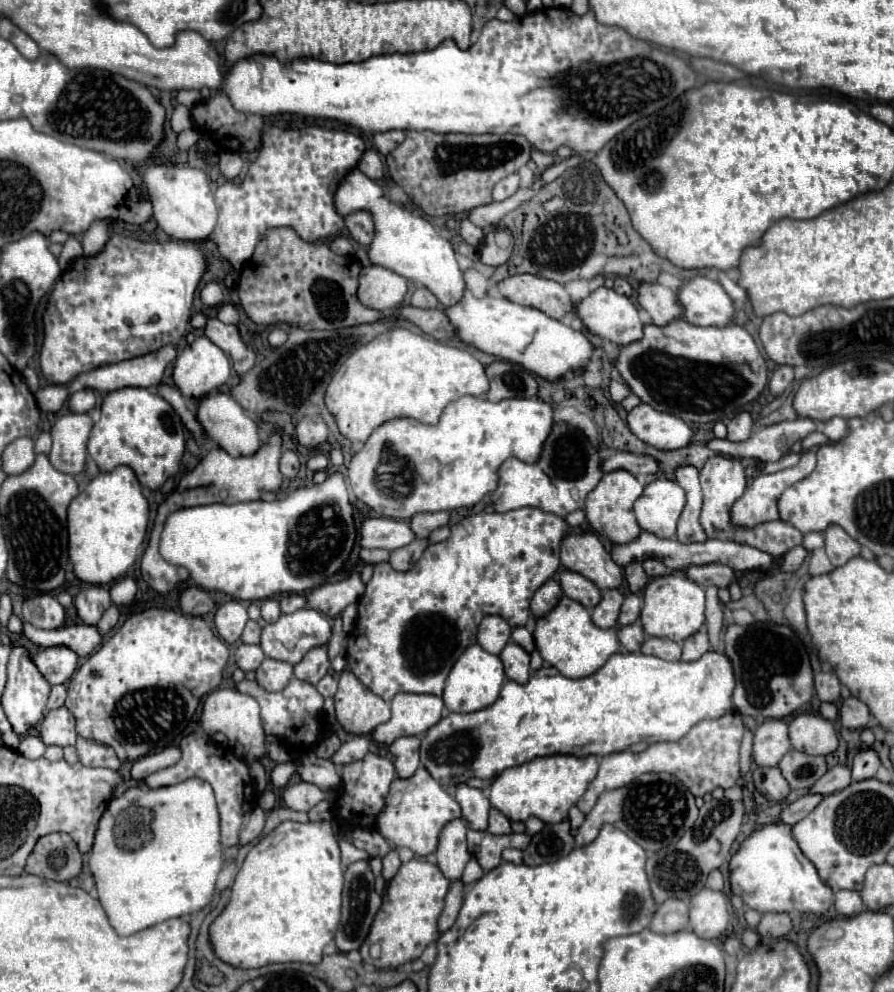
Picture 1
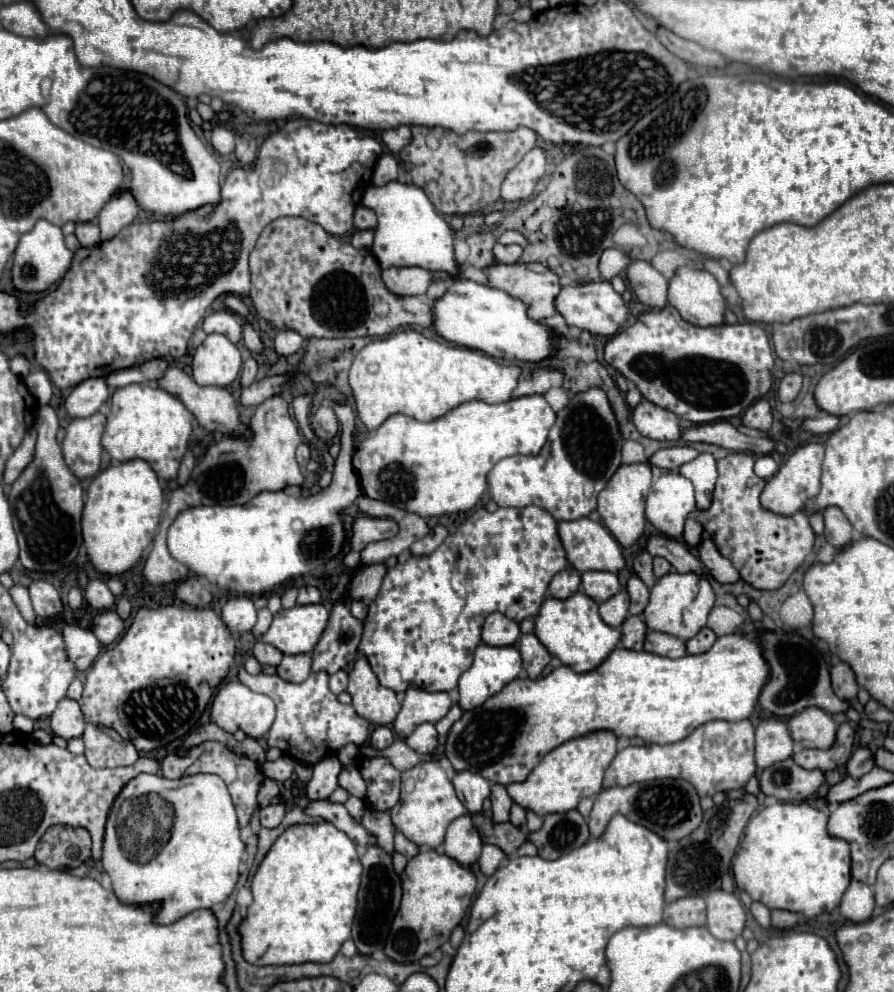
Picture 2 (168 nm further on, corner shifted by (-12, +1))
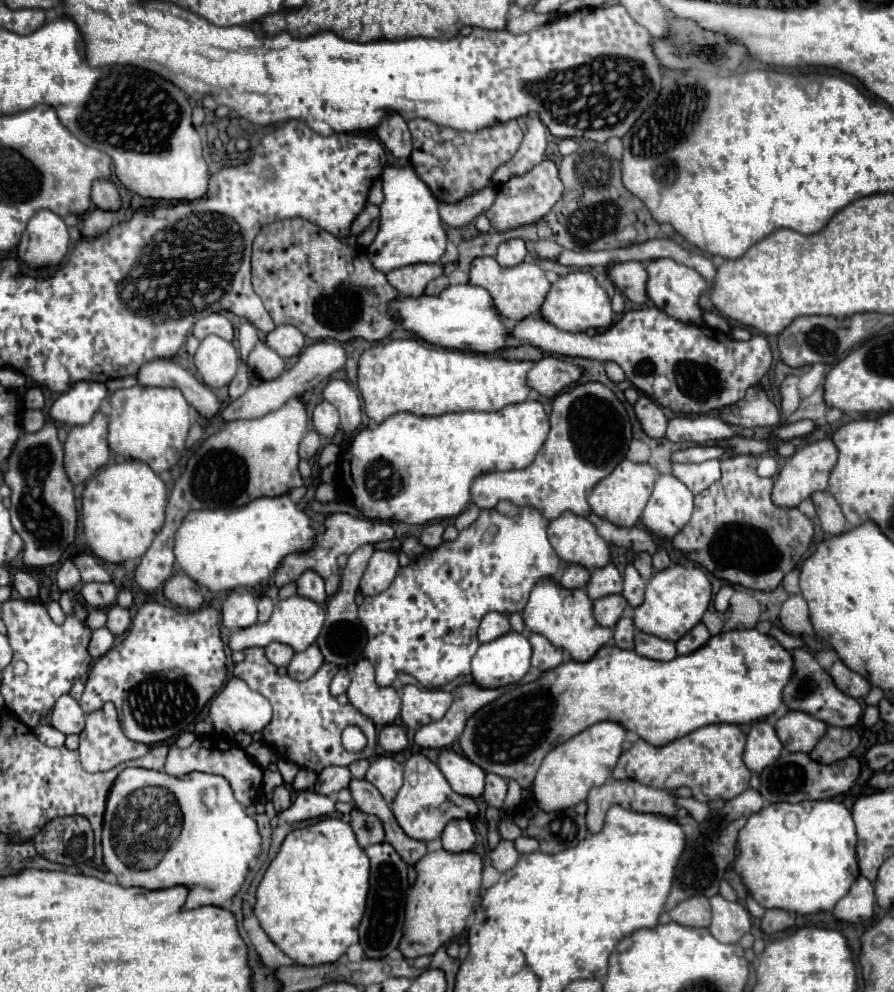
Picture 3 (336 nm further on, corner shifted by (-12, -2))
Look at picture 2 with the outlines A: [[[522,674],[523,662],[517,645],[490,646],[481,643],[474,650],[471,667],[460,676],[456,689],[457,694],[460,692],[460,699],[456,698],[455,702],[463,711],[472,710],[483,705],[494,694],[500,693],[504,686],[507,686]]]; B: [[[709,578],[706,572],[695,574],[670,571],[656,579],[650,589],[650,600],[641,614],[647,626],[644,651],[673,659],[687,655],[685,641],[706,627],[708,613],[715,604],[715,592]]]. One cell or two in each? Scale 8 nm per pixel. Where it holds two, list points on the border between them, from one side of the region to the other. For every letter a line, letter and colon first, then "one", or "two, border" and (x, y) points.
A: one
B: two, border (647, 630), (654, 629), (663, 633), (670, 633), (684, 641)

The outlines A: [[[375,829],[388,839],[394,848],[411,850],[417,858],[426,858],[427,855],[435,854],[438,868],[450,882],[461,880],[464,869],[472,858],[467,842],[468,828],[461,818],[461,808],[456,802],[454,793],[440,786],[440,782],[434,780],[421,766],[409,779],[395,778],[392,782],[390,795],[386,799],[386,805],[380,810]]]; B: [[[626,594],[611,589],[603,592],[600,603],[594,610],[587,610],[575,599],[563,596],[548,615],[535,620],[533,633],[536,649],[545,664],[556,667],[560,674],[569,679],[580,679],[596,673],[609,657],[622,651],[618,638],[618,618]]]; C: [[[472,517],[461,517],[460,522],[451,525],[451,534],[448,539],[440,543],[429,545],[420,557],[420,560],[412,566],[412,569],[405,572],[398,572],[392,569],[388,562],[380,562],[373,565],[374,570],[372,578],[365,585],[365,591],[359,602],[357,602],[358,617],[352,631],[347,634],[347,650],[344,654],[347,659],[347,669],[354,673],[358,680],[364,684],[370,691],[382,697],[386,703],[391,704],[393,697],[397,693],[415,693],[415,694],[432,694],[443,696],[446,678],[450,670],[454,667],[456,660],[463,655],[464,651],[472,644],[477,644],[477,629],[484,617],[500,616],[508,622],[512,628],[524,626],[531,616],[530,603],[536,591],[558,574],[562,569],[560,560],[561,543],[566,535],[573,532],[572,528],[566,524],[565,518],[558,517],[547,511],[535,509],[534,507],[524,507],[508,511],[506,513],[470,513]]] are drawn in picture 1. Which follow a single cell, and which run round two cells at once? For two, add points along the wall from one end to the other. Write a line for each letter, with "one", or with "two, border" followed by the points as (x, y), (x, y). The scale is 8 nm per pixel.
A: two, border (460, 818), (453, 818), (441, 829), (435, 853)
B: two, border (590, 611), (591, 620), (601, 628), (616, 628)
C: one

